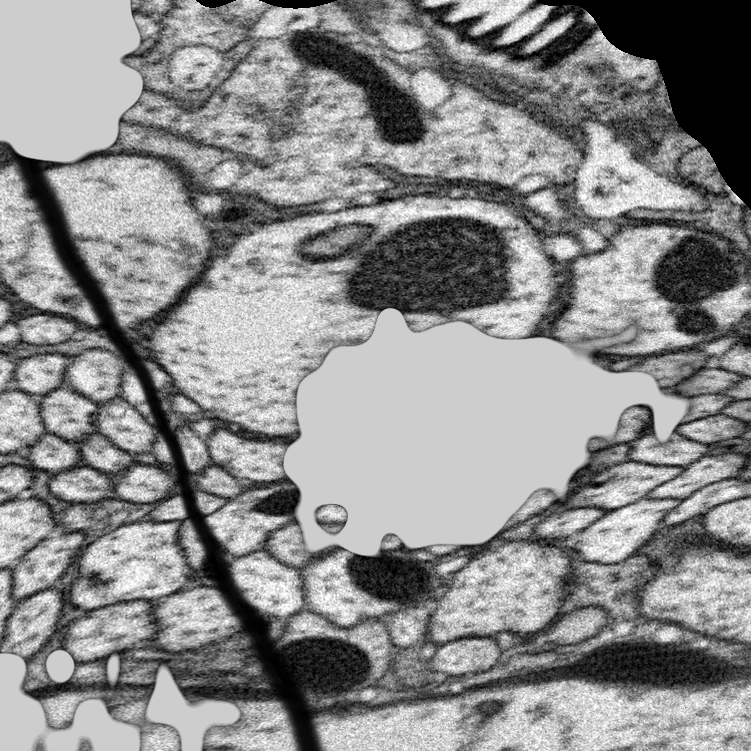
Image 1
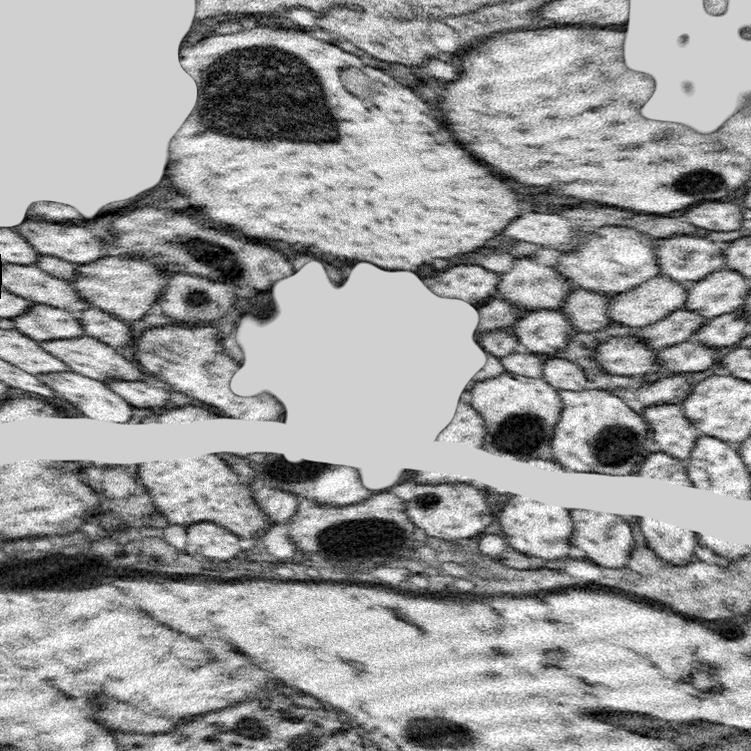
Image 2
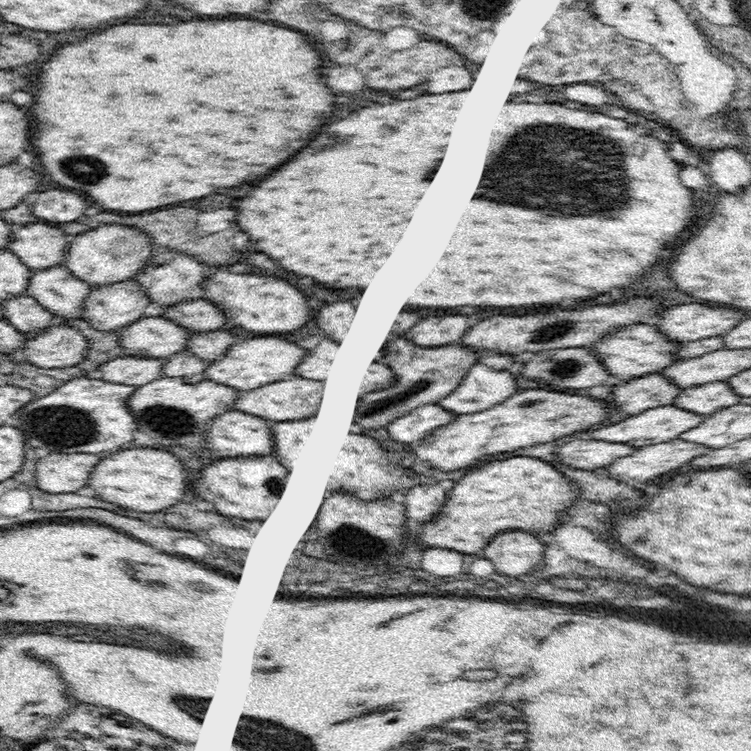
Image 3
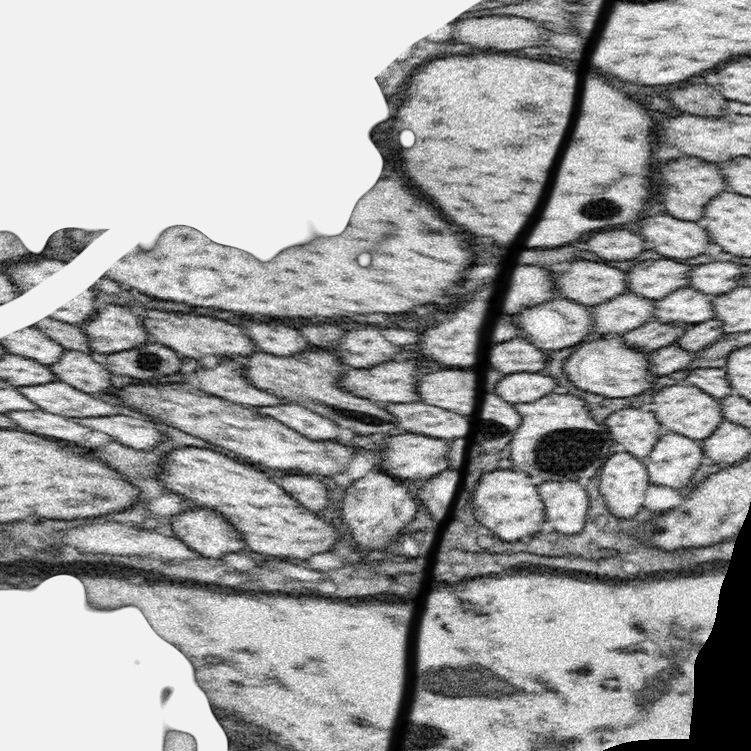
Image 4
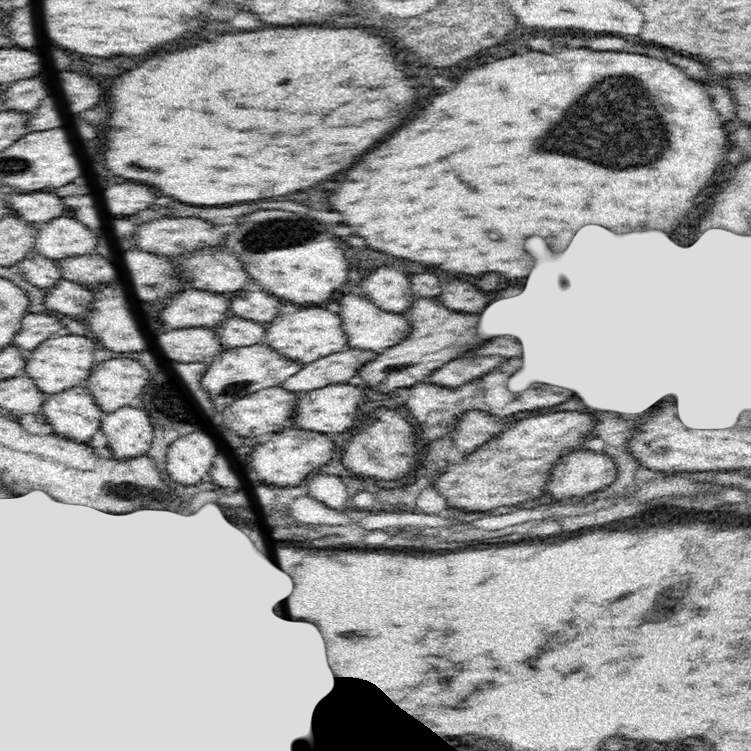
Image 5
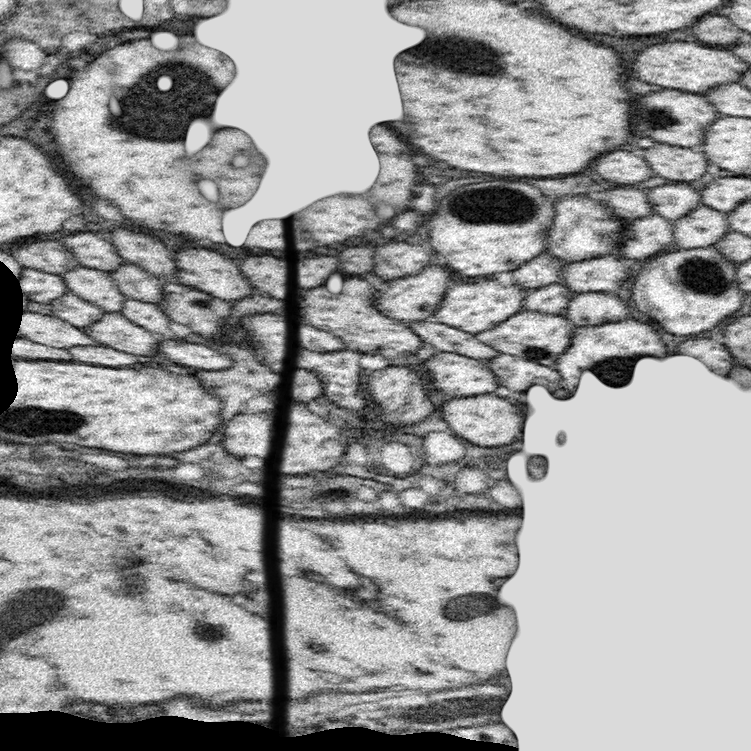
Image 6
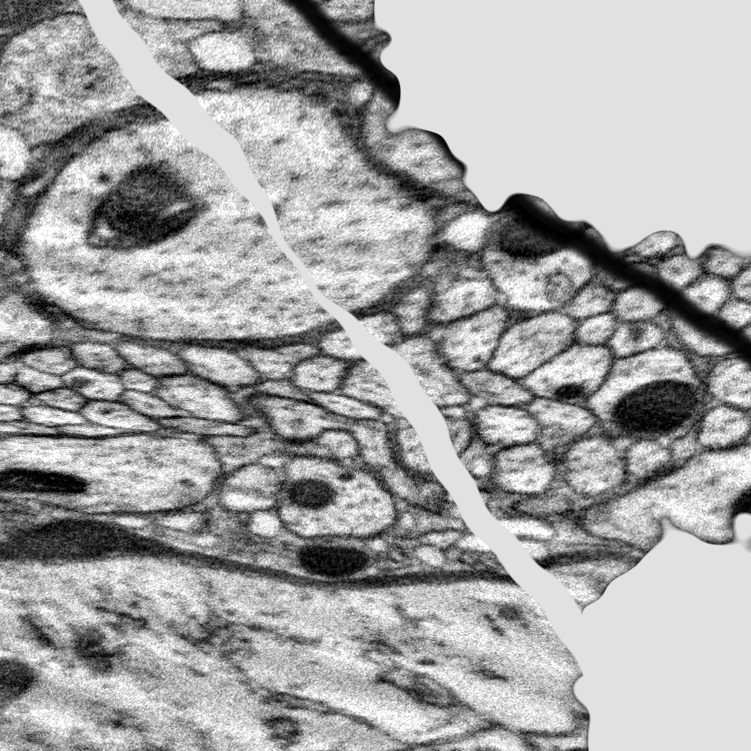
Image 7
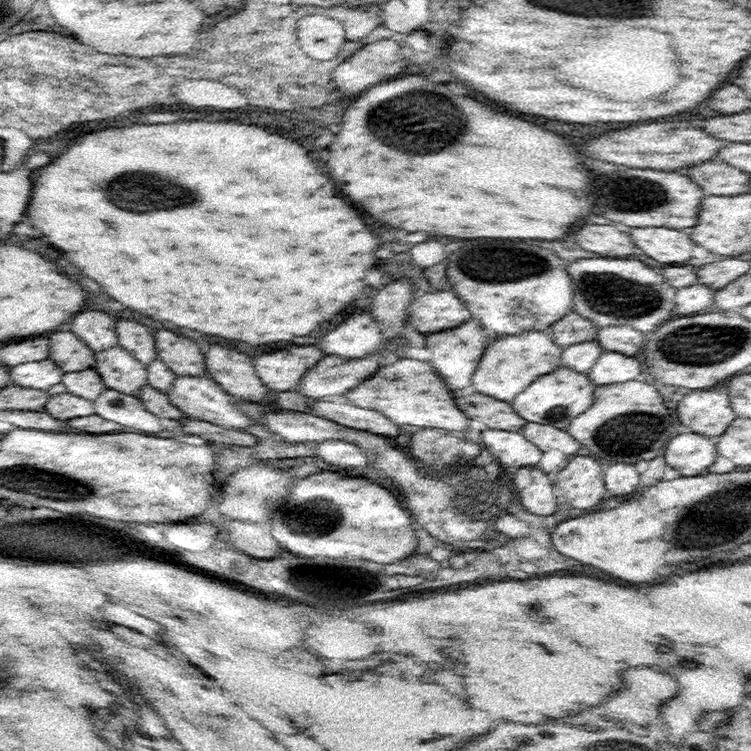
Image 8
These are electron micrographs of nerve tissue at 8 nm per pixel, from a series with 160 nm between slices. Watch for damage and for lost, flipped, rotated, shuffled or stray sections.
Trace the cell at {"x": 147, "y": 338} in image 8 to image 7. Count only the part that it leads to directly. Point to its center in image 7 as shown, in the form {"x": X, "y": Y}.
{"x": 94, "y": 356}

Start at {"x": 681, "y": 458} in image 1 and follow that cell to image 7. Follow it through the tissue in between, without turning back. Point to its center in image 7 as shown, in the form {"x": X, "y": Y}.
{"x": 67, "y": 399}

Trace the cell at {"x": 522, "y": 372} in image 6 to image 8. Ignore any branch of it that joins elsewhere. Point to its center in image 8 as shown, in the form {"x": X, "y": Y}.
{"x": 546, "y": 438}

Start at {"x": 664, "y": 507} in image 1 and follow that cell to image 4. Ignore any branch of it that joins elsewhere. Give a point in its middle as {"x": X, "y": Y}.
{"x": 43, "y": 423}

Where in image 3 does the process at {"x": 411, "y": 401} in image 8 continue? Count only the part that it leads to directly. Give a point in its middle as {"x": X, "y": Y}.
{"x": 432, "y": 374}

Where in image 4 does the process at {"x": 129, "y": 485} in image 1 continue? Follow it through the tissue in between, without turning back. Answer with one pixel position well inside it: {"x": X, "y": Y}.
{"x": 605, "y": 367}

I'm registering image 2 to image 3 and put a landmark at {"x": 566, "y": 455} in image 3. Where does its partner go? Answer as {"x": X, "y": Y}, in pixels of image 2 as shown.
{"x": 172, "y": 395}

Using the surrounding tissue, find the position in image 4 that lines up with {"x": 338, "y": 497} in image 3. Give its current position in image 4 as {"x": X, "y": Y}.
{"x": 390, "y": 502}

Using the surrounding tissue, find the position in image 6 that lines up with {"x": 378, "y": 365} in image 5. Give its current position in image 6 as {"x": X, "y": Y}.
{"x": 386, "y": 341}

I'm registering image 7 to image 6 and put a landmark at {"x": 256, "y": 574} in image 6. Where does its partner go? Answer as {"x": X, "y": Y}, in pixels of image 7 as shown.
{"x": 218, "y": 647}

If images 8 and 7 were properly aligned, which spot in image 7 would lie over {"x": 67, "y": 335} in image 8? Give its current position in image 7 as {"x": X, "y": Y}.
{"x": 33, "y": 364}

